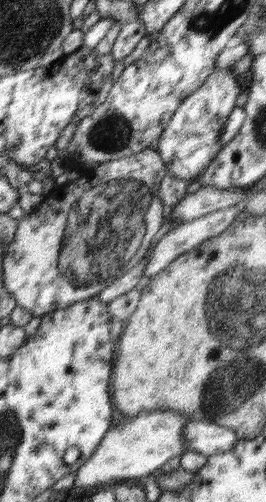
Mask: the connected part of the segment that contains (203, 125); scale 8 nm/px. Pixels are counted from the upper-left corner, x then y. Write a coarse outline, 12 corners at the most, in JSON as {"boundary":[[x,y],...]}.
{"boundary":[[214,68],[155,143],[168,176],[199,180],[241,92]]}

